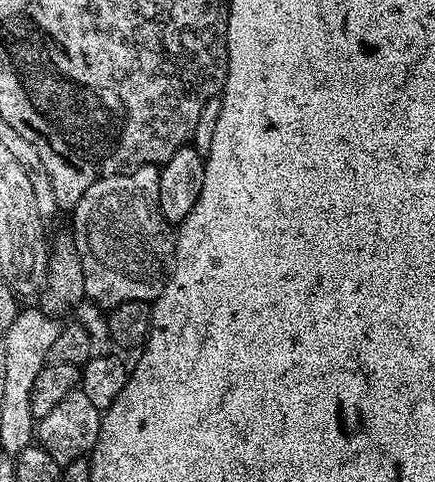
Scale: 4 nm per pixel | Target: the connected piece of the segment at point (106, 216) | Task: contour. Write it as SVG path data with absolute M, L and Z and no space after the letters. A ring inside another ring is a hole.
M145 164L119 176L105 176L88 190L84 198L72 209L74 229L72 235L77 241L80 262L84 270L85 299L95 300L103 310L120 306L124 302L153 302L166 288L166 282L174 266L175 241L166 231L168 225L160 210L160 171L155 165Z

